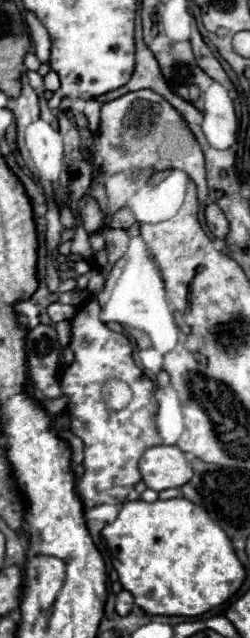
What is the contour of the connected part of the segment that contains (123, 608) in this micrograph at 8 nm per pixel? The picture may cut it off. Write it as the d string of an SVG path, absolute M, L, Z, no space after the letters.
M120 591L116 595L116 611L118 611L118 615L128 615L132 611L132 605L134 605L134 597L130 595L130 591Z

